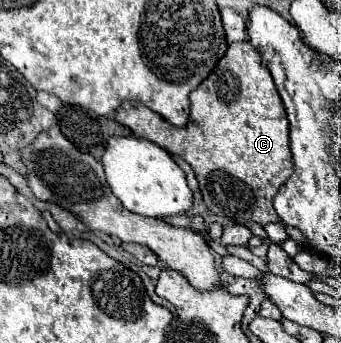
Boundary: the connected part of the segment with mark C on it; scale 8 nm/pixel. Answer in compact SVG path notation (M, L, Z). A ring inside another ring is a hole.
M248 40L228 44L224 58L220 58L212 74L190 94L190 118L186 126L180 128L164 122L162 116L140 102L124 102L116 110L116 120L136 136L158 144L170 154L182 156L194 168L204 204L212 214L236 224L258 222L266 226L278 222L286 228L288 238L298 242L302 250L310 250L304 234L284 224L274 210L274 196L294 166L290 124L272 76Z

